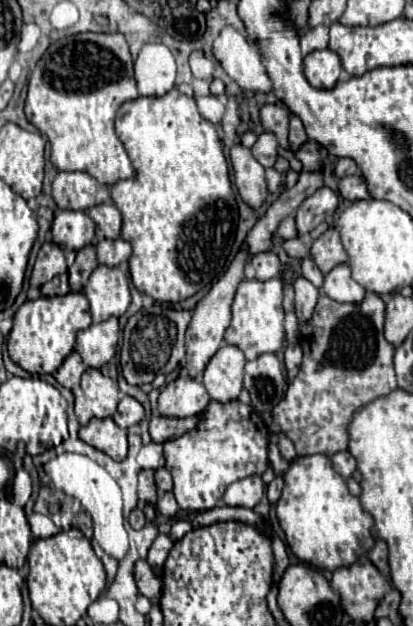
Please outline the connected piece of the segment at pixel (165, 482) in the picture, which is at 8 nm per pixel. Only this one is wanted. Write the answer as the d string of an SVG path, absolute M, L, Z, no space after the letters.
M165 468L157 470L157 472L155 472L155 484L157 484L159 490L163 490L163 492L171 492L171 488L173 488L173 480L171 480L169 470L165 470Z

